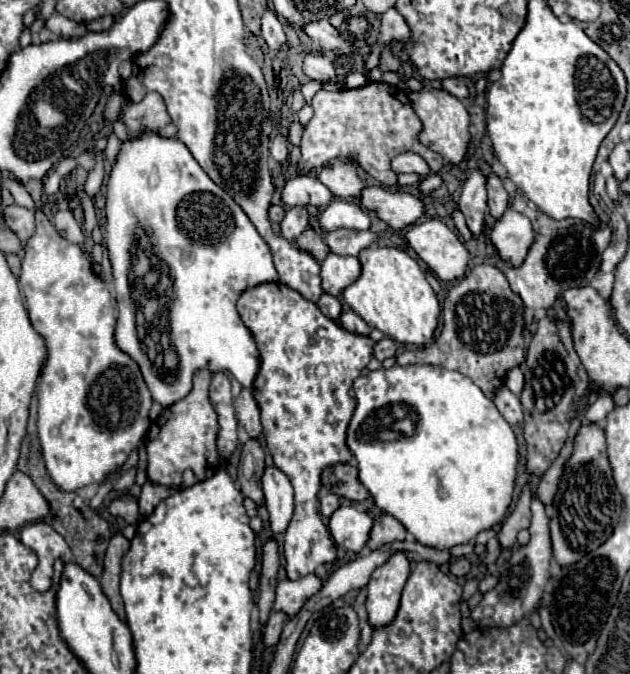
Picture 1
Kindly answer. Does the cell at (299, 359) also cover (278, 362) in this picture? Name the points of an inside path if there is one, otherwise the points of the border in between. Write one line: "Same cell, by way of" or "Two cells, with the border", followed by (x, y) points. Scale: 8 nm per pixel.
Same cell, by way of (294, 365)

